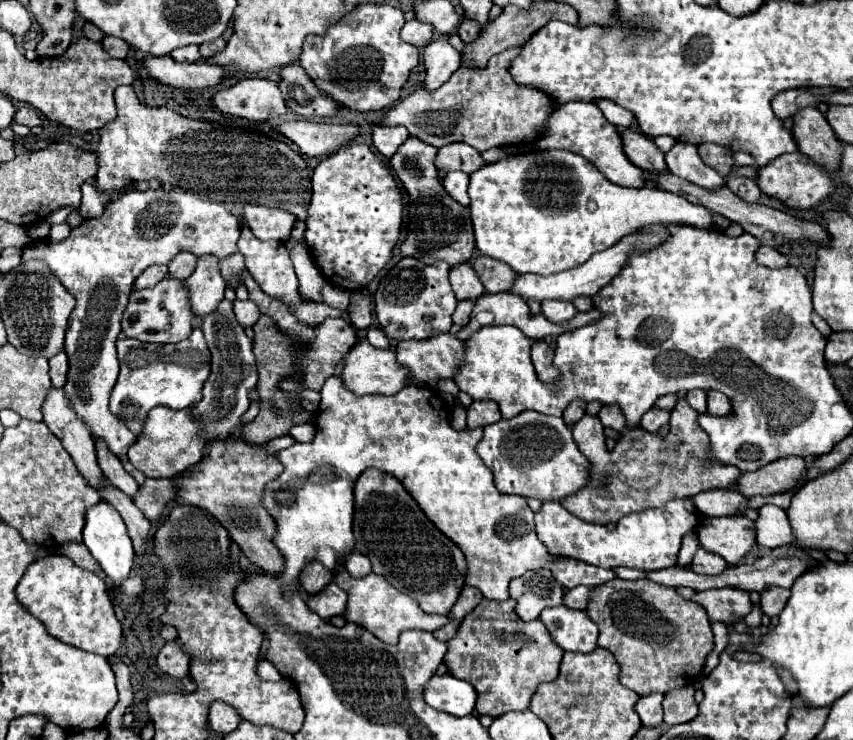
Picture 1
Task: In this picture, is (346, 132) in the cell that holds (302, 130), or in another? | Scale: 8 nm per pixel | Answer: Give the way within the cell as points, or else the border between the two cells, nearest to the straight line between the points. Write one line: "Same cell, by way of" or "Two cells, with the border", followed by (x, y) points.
Same cell, by way of (324, 129)

